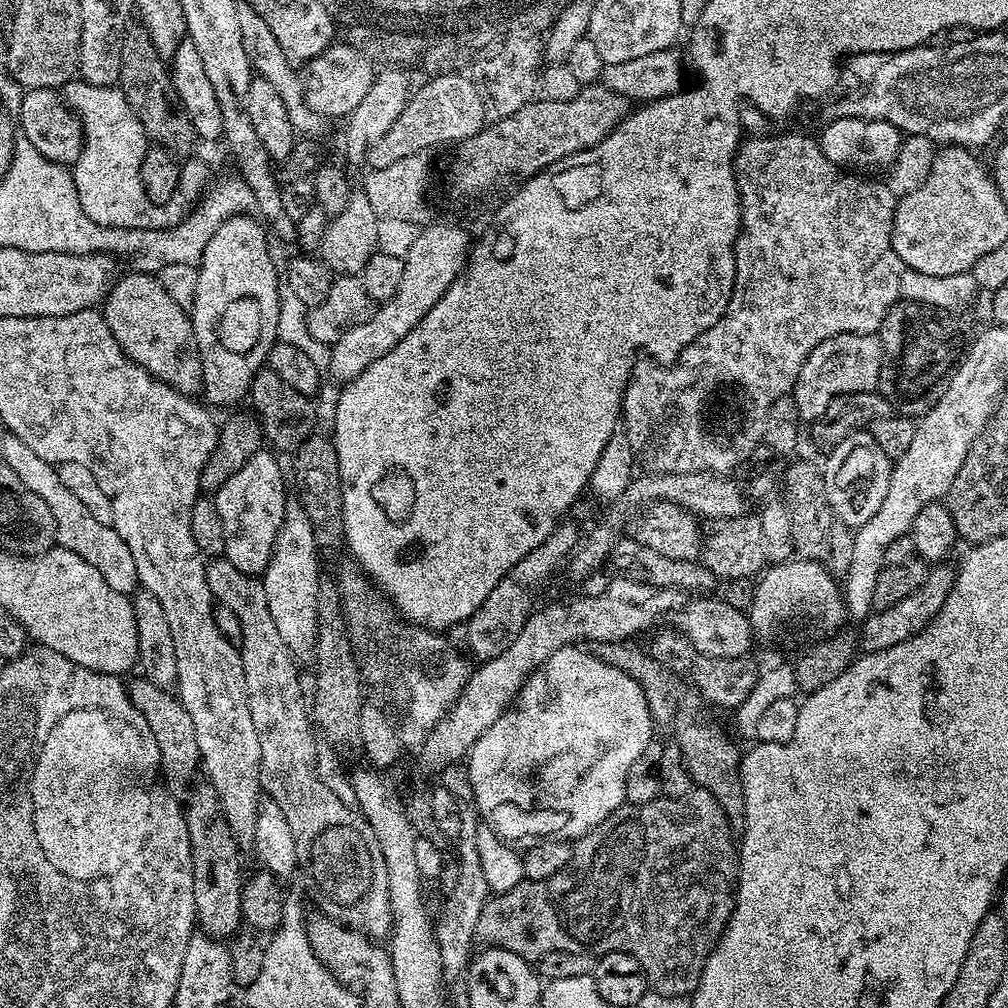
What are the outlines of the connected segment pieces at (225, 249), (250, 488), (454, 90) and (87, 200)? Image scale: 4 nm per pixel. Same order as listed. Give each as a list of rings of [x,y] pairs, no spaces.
[[[237,214],[218,226],[199,258],[198,290],[190,315],[202,362],[202,396],[209,405],[224,408],[243,401],[252,379],[265,367],[268,352],[277,343],[282,280],[276,277],[276,264],[268,253],[267,239],[259,219]]]
[[[267,451],[255,452],[250,462],[246,462],[246,466],[237,470],[229,480],[222,482],[220,489],[214,493],[218,518],[222,518],[222,530],[226,530],[223,559],[229,560],[247,576],[259,577],[266,570],[278,530],[284,521],[284,472],[271,456],[273,453]]]
[[[460,76],[434,77],[409,95],[407,106],[402,114],[398,114],[398,122],[394,122],[384,137],[378,138],[378,142],[368,148],[367,167],[376,169],[393,165],[410,154],[428,152],[435,144],[451,145],[465,140],[478,134],[485,124],[484,100],[478,94],[475,83]]]
[[[73,78],[65,83],[60,90],[61,99],[80,119],[81,128],[84,131],[83,150],[72,166],[75,190],[78,194],[79,204],[83,212],[94,221],[95,224],[105,225],[107,228],[154,230],[155,232],[171,231],[177,225],[183,224],[190,214],[190,209],[199,201],[205,191],[208,180],[208,168],[200,160],[189,157],[188,161],[181,163],[178,187],[173,197],[168,202],[154,203],[147,197],[141,186],[141,164],[148,147],[148,139],[142,124],[138,122],[137,115],[126,102],[117,85],[102,86],[93,85],[81,78]]]

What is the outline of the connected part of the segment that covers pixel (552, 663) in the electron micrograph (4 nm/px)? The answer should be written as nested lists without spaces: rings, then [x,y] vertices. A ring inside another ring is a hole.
[[[575,644],[562,646],[562,650],[554,650],[554,654],[550,654],[550,658],[546,658],[546,662],[525,679],[515,700],[504,709],[498,722],[494,722],[494,726],[490,726],[490,730],[486,730],[486,734],[482,734],[482,738],[478,738],[478,742],[474,742],[474,746],[467,752],[468,780],[472,783],[472,796],[476,799],[475,811],[479,819],[491,827],[503,841],[540,842],[545,838],[559,838],[575,842],[625,803],[626,774],[630,774],[630,766],[634,766],[634,758],[638,758],[638,754],[642,754],[642,750],[646,750],[646,746],[653,743],[652,728],[654,729],[654,721],[639,682],[624,673],[622,669],[606,663],[596,652],[595,654],[587,652],[584,646]]]

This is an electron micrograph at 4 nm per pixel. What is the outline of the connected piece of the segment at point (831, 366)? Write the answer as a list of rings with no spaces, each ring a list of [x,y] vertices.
[[[847,332],[834,334],[834,338],[826,338],[826,342],[818,342],[810,352],[810,358],[802,362],[802,370],[798,370],[798,378],[790,393],[798,406],[801,421],[815,422],[830,402],[851,392],[874,392],[880,387],[880,371],[884,351],[880,345],[879,335],[867,332]]]

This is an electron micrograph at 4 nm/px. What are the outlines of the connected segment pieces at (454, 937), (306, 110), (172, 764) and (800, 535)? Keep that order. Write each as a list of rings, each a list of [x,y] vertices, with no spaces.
[[[464,810],[460,813],[460,857],[458,857],[458,882],[447,889],[444,905],[440,908],[440,917],[434,920],[436,941],[442,954],[442,970],[445,981],[452,982],[465,975],[474,955],[474,937],[478,926],[478,914],[482,914],[482,906],[490,899],[490,891],[486,877],[482,874],[481,859],[478,858],[478,847],[475,845],[478,816],[475,811]]]
[[[240,2],[236,5],[236,17],[238,18],[238,28],[242,33],[243,49],[246,50],[247,56],[251,60],[253,71],[278,93],[282,104],[286,106],[286,114],[290,117],[291,126],[295,131],[303,137],[320,138],[326,130],[328,124],[327,117],[322,116],[318,112],[307,106],[303,92],[303,83],[298,72],[295,72],[293,63],[288,58],[282,46],[278,44],[270,26],[266,25],[266,21],[261,15],[251,8],[247,2]]]
[[[143,678],[128,680],[126,687],[128,696],[133,702],[133,706],[145,716],[149,723],[150,730],[153,731],[154,739],[158,744],[158,754],[160,755],[159,775],[164,776],[164,780],[169,789],[187,789],[193,783],[192,775],[198,772],[200,762],[200,751],[198,750],[198,738],[194,735],[194,722],[190,719],[190,714],[182,706],[182,702],[169,689],[154,686],[154,682]]]
[[[796,460],[787,465],[782,476],[782,492],[785,492],[788,513],[792,516],[792,546],[801,561],[820,564],[833,574],[850,570],[854,559],[854,532],[851,527],[837,519],[827,500],[823,471],[808,460]]]

